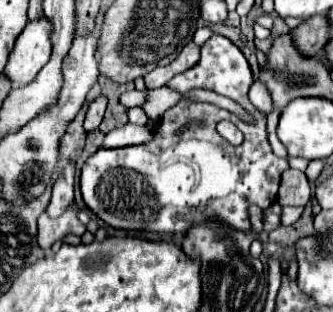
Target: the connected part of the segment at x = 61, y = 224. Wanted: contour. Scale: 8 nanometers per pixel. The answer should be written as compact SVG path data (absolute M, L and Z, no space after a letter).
M71 206L67 212L61 214L61 218L49 218L45 212L39 216L39 232L37 242L41 250L49 250L55 242L63 240L69 234L81 236L85 232L85 226L77 220L77 208Z

